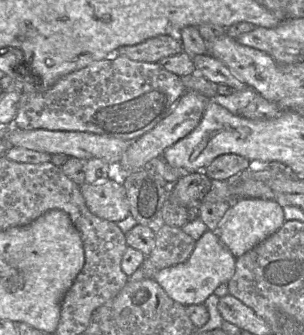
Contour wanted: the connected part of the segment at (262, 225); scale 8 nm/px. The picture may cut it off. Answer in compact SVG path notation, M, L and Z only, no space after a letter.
M236 198L217 231L220 241L237 259L274 234L285 222L282 206L269 199Z

